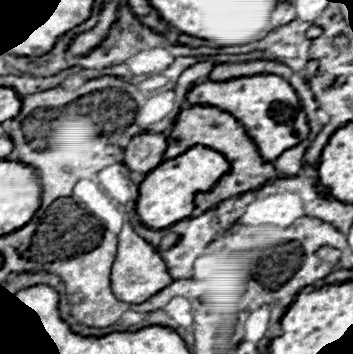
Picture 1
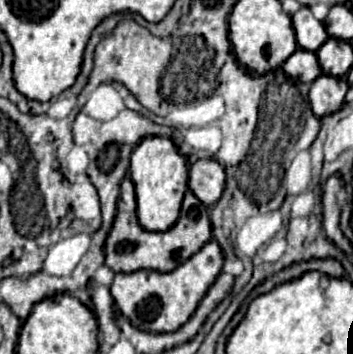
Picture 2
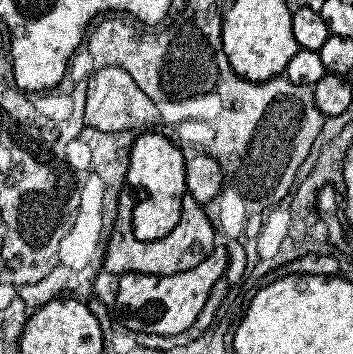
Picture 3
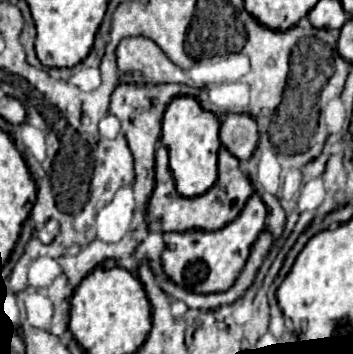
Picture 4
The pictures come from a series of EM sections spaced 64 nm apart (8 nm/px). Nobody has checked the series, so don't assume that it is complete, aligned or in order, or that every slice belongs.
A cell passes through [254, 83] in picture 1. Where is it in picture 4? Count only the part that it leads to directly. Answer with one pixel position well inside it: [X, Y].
[203, 262]

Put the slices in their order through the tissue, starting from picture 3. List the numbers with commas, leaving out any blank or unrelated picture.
3, 1, 4, 2

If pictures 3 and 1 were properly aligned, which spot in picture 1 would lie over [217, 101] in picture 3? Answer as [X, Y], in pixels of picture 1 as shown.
[78, 190]

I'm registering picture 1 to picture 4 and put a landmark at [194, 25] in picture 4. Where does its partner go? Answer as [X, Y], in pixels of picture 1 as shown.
[73, 248]

